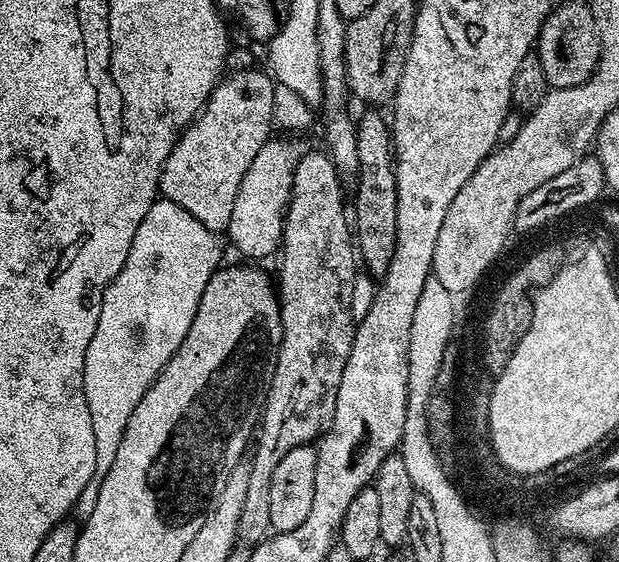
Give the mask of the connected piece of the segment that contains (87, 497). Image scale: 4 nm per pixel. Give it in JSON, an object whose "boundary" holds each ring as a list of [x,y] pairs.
{"boundary":[[[162,197],[156,198],[149,213],[145,213],[145,221],[137,225],[137,237],[133,237],[129,257],[125,257],[121,273],[117,273],[117,277],[105,289],[101,313],[97,315],[97,333],[93,333],[93,341],[89,341],[85,353],[83,388],[85,401],[89,405],[89,417],[93,417],[93,437],[97,437],[97,469],[93,477],[89,477],[89,485],[85,485],[85,493],[81,493],[73,512],[76,520],[88,519],[93,514],[101,481],[105,481],[105,473],[109,473],[113,457],[117,457],[117,445],[121,445],[125,425],[137,401],[145,397],[149,385],[153,385],[173,353],[177,353],[181,341],[185,341],[185,333],[189,333],[189,325],[193,325],[201,293],[205,293],[209,277],[224,262],[223,247],[219,244],[219,239],[220,236],[205,229],[205,225],[201,225],[201,221],[193,217],[193,213],[185,213],[181,205]]]}

